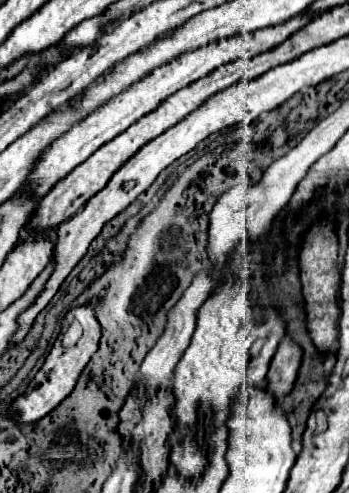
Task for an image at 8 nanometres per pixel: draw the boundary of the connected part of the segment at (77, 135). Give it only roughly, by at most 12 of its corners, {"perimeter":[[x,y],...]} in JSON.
{"perimeter":[[310,19],[236,35],[140,79],[40,157],[48,191],[98,147],[182,87],[238,57],[274,49]]}

